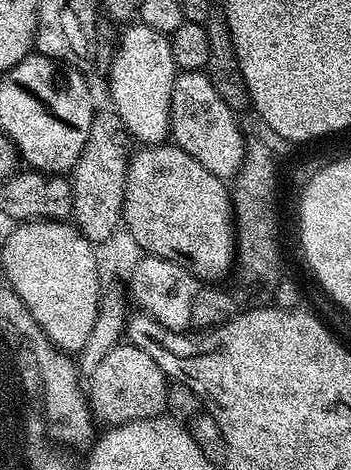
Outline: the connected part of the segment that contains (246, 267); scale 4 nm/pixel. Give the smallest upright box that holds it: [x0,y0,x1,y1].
[191,141,281,331]

